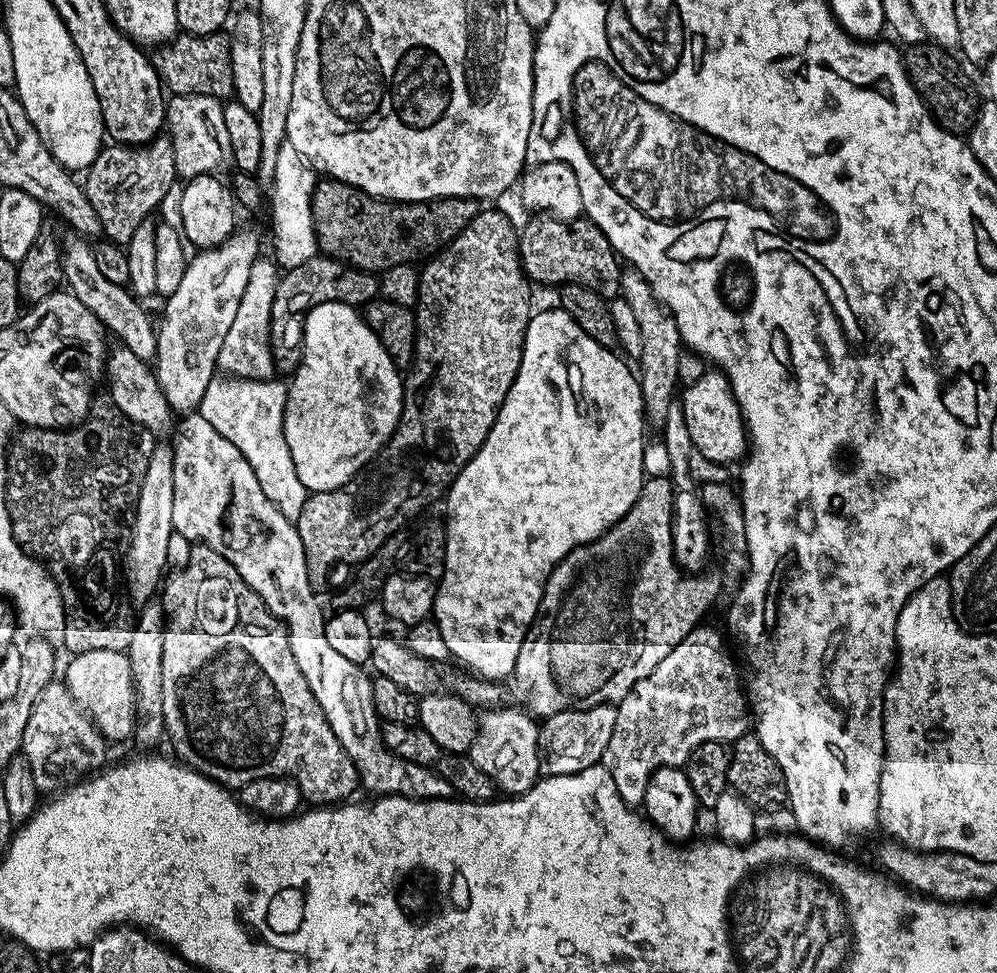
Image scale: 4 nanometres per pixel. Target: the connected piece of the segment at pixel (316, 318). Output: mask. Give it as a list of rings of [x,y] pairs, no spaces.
[[[322,302],[310,309],[304,323],[304,352],[300,356],[300,364],[296,371],[291,373],[288,397],[284,407],[286,446],[290,450],[290,458],[294,458],[294,470],[298,470],[298,482],[302,482],[302,486],[307,488],[309,493],[329,492],[335,488],[340,488],[346,482],[353,480],[355,476],[361,475],[365,466],[373,463],[374,457],[387,444],[400,421],[400,415],[404,409],[404,382],[405,377],[402,375],[401,369],[396,367],[390,354],[386,354],[382,342],[376,337],[376,331],[364,321],[363,315],[353,305],[342,302]]]

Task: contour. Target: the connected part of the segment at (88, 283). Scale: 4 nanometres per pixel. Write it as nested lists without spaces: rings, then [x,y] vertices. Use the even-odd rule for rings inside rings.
[[[84,238],[64,240],[62,244],[62,263],[64,265],[64,284],[67,291],[90,310],[104,325],[109,333],[117,336],[119,343],[125,348],[134,350],[138,358],[152,362],[156,359],[156,333],[158,331],[154,320],[148,317],[145,306],[123,284],[109,282],[98,270],[98,262],[94,262],[92,244]]]

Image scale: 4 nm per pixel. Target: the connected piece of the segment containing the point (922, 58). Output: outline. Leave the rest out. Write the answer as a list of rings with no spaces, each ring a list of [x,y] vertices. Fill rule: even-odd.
[[[921,42],[910,44],[903,49],[904,68],[908,77],[916,88],[916,92],[928,105],[928,111],[947,132],[967,134],[972,130],[972,124],[976,121],[978,111],[978,99],[968,89],[960,68],[956,65],[953,53],[933,42]]]

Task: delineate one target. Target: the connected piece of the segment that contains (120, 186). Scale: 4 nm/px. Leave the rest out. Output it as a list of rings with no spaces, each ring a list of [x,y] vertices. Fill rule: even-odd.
[[[164,134],[143,146],[109,143],[101,148],[85,176],[88,177],[83,178],[82,187],[99,231],[101,228],[109,241],[124,246],[142,221],[151,217],[152,211],[167,198],[172,183],[177,183],[174,146]]]

